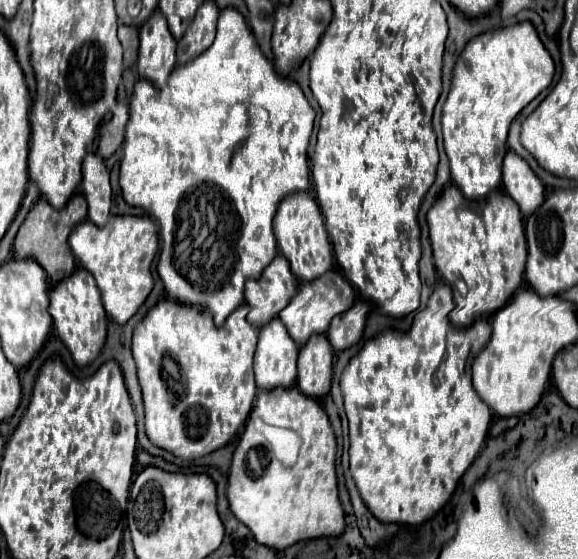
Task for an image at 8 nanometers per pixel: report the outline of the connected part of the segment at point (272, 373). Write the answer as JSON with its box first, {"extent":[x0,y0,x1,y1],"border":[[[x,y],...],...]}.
{"extent":[254,318,298,392],"border":[[[274,318],[258,332],[258,350],[254,356],[256,386],[262,392],[292,388],[296,384],[298,346],[288,338],[284,324]]]}

